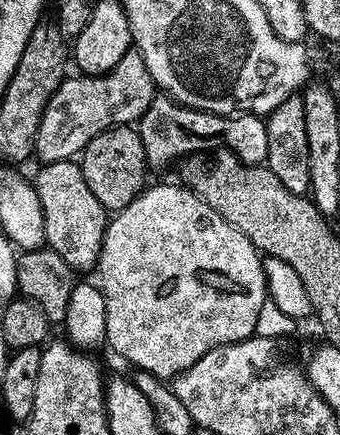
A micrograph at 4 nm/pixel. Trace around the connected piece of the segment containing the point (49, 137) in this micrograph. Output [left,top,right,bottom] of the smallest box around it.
[35,48,157,163]

